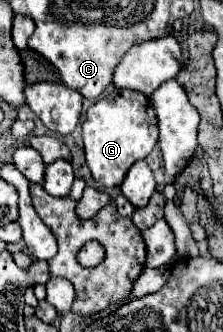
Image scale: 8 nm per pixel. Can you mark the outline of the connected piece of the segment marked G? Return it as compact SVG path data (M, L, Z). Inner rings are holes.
M118 89L112 95L96 101L86 111L86 121L82 125L82 139L86 149L86 163L96 183L102 187L120 185L130 165L136 163L138 159L146 159L156 145L158 127L150 99L138 91Z

